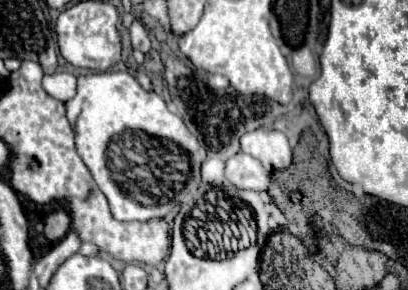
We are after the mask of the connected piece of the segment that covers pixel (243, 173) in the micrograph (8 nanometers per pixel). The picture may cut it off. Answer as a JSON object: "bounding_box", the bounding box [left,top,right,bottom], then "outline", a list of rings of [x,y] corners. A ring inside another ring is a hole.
{"bounding_box":[225,154,271,192],"outline":[[[235,154],[227,160],[225,166],[225,178],[227,182],[231,182],[235,188],[241,190],[255,190],[255,192],[263,192],[269,186],[271,180],[271,172],[265,170],[261,166],[259,160],[255,160],[249,154]]]}

